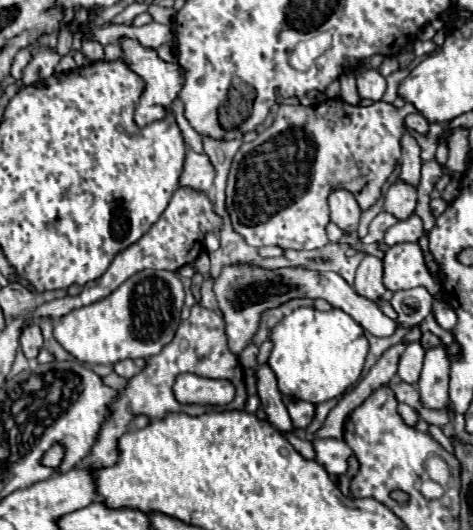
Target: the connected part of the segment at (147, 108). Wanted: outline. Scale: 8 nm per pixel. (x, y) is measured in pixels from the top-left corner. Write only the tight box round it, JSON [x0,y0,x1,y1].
[118,37,184,127]

